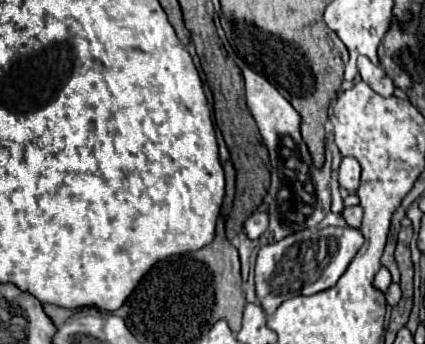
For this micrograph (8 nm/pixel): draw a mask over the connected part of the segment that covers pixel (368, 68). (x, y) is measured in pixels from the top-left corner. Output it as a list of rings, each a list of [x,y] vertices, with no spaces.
[[[366,56],[358,58],[358,72],[362,76],[362,80],[380,96],[392,96],[394,92],[394,84],[392,80],[386,76],[386,72],[378,66],[374,66],[370,60],[366,60]]]

